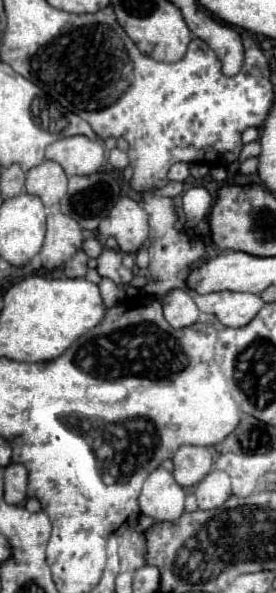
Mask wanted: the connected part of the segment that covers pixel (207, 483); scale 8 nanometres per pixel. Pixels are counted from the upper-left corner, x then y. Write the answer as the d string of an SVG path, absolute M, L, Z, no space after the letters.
M211 470L195 488L197 504L201 510L219 508L231 496L231 480L223 470Z

